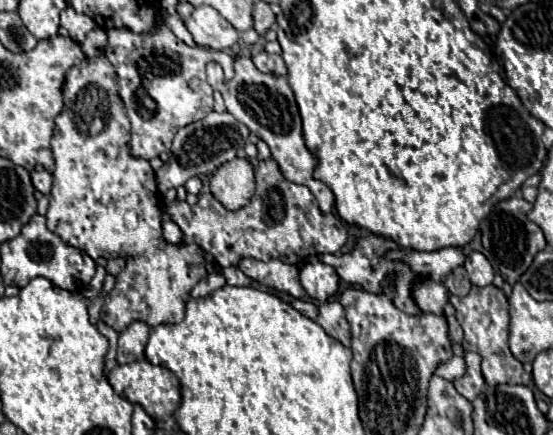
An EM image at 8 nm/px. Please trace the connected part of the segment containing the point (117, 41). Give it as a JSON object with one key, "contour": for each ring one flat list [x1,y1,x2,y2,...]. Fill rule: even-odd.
{"contour":[[157,23,157,33,135,35,129,29,107,31,107,59,115,65,119,77,119,95,131,121,131,153,153,159,171,149,177,129,203,119,213,111,213,89,205,77,205,65,219,61,221,67,233,67,233,57,223,51,189,47,179,41,165,23]]}

